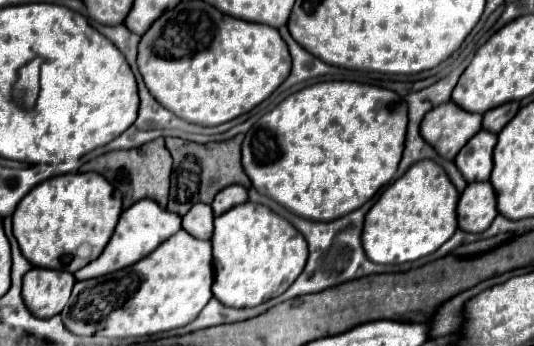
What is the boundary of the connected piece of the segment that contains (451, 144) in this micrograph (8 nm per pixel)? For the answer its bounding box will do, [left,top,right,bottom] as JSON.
[421,102,481,160]

